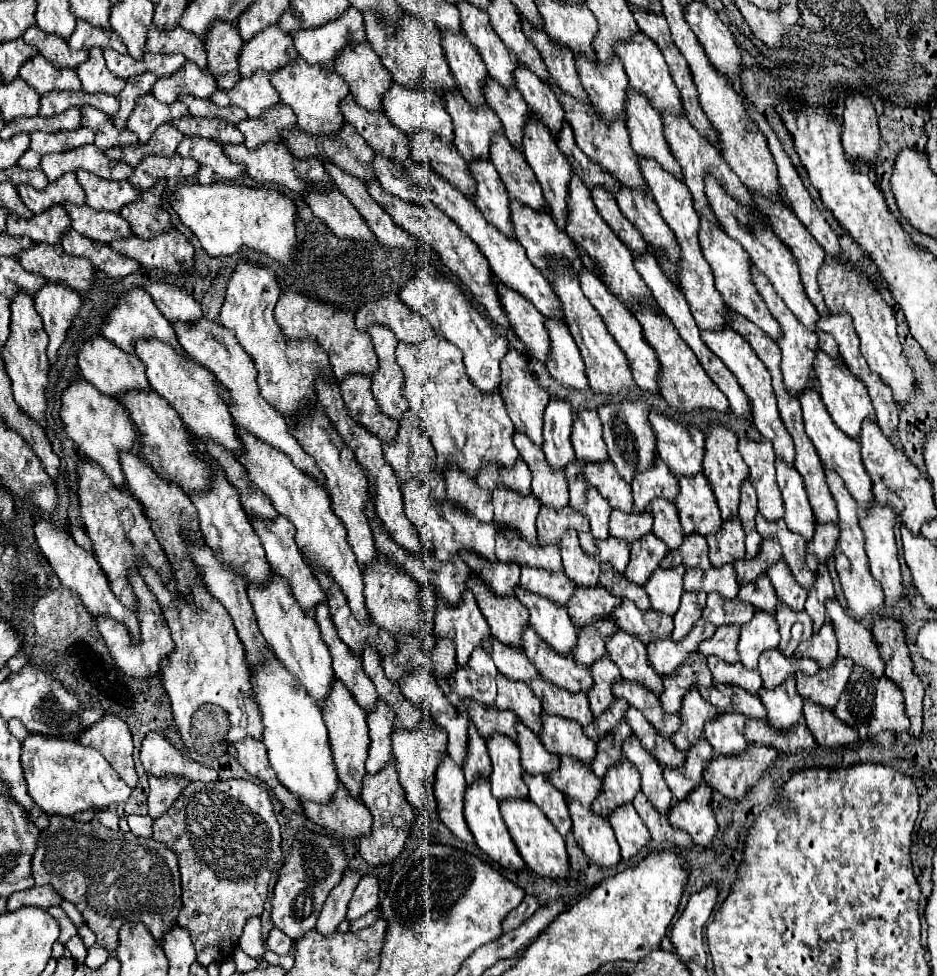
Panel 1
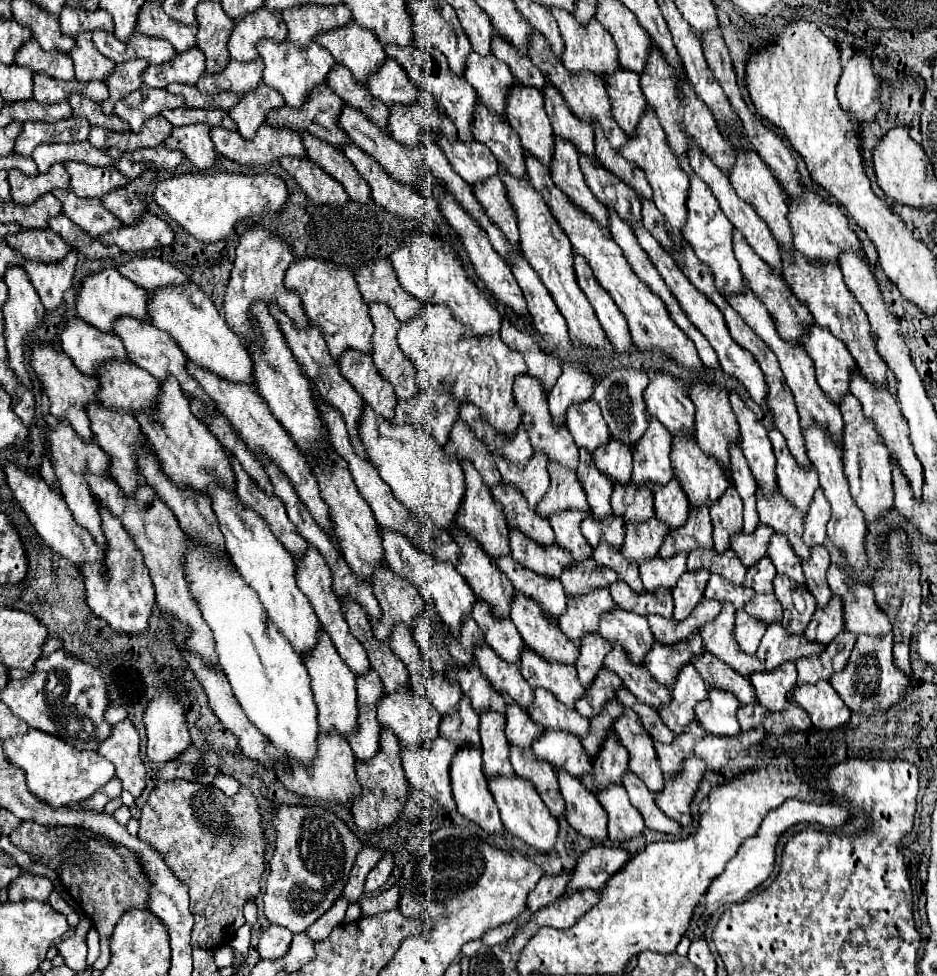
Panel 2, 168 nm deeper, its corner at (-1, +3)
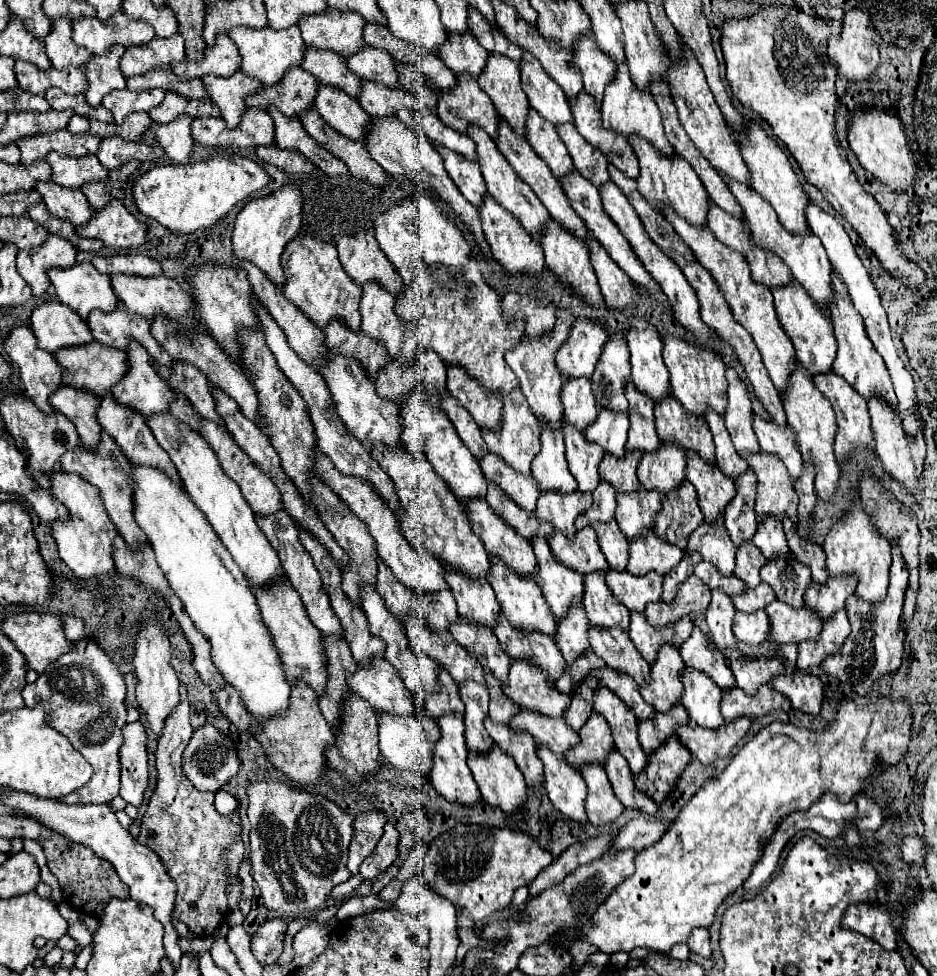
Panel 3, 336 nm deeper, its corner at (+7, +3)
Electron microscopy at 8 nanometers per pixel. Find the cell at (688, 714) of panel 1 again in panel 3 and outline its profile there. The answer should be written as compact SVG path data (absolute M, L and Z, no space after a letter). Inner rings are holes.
M664 645L656 655L656 665L652 665L648 685L640 687L644 701L648 701L656 711L664 713L672 709L682 697L682 681L680 673L684 671L684 661L678 649L672 645Z

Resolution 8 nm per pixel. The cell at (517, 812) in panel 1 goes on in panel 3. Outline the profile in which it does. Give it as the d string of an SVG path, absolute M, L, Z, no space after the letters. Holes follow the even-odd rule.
M496 749L488 757L476 757L476 753L468 753L468 767L478 783L478 789L494 807L500 807L504 813L516 813L524 801L528 785L518 765L504 751Z

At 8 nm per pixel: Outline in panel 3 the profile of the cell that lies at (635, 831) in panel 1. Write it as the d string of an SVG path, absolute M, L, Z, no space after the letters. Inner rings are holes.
M588 765L588 769L584 769L582 777L588 787L588 795L586 795L588 821L594 827L604 827L608 823L616 821L616 817L620 817L624 807L620 805L618 797L614 795L614 791L610 787L604 765Z

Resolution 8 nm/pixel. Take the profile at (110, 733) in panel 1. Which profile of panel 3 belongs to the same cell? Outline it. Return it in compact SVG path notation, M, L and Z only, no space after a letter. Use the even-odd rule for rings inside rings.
M126 723L124 729L124 745L120 749L120 761L122 761L122 789L120 797L140 807L144 801L144 791L148 787L148 751L146 751L146 729L138 723Z

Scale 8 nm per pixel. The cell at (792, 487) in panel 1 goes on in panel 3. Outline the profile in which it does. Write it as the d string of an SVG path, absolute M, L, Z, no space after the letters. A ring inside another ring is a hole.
M754 413L754 433L758 437L760 449L766 453L778 455L784 465L788 467L788 473L792 479L798 479L802 475L802 457L796 449L796 433L792 433L790 425L776 425L774 421L766 421Z

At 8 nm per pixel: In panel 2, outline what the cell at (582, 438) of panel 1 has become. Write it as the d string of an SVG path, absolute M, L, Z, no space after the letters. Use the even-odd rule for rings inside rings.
M594 399L584 401L578 407L570 407L566 413L566 429L572 433L572 439L578 447L596 451L596 447L610 441L608 425L600 413L600 407Z

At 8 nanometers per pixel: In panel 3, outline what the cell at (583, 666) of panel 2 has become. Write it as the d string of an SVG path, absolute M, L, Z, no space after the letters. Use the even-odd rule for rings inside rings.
M582 601L580 605L572 605L564 621L558 621L554 641L558 643L568 665L572 665L588 649L588 617L584 613Z

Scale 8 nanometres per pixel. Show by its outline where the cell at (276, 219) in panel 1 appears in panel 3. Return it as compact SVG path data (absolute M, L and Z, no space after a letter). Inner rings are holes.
M220 153L218 157L188 165L156 165L136 179L132 195L142 215L156 219L170 231L192 233L212 227L238 201L266 187L268 181L268 173L252 159Z

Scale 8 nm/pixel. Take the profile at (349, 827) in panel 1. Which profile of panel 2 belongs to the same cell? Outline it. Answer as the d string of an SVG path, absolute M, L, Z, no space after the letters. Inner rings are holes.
M320 733L320 737L318 737L318 757L314 759L312 765L308 765L308 767L292 765L292 773L286 773L280 767L280 769L276 769L276 775L278 775L278 779L282 781L282 785L288 791L292 791L292 793L296 793L300 797L324 799L324 801L332 801L332 803L348 807L362 793L360 783L356 781L354 763L356 763L356 759L354 759L354 753L352 753L346 739L338 737L336 733L332 733L332 735Z

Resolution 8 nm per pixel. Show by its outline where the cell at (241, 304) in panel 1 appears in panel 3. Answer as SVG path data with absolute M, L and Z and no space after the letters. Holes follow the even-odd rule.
M292 183L292 185L284 185L282 189L278 189L272 195L248 201L246 207L236 217L234 235L232 235L234 257L236 259L248 259L248 261L256 263L268 275L268 279L272 283L276 283L278 287L282 287L286 281L284 271L280 267L280 255L282 255L284 247L296 237L296 233L300 229L302 201L304 199L302 199L300 185Z

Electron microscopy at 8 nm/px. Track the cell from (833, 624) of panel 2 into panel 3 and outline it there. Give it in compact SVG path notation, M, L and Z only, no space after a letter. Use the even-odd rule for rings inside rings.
M828 577L824 585L816 585L810 581L804 601L806 607L816 609L822 619L828 619L834 611L844 607L846 597L856 591L856 577Z

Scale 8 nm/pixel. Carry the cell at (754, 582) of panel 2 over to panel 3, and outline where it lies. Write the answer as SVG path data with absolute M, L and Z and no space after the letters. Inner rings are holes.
M752 541L744 543L738 547L736 551L736 569L734 575L740 577L750 589L760 585L760 569L766 565L766 557L760 553L760 549L756 549L756 545L752 545Z

